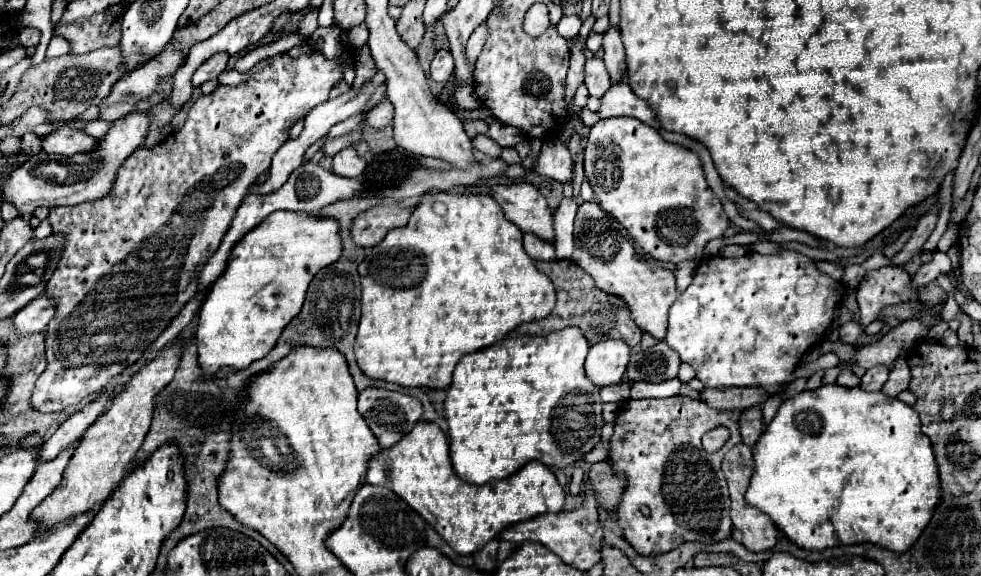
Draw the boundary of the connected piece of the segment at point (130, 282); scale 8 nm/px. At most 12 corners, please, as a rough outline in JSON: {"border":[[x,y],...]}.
{"border":[[276,55],[50,207],[32,405],[132,367],[292,123],[342,79]]}

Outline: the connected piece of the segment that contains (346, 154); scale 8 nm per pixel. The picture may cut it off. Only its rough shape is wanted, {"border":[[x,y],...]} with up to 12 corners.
{"border":[[348,147],[334,155],[332,171],[358,177],[366,161]]}

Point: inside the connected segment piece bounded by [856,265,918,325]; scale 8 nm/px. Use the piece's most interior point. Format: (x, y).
(889, 285)

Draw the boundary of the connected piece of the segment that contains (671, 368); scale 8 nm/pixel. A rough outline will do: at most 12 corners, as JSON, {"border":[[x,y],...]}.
{"border":[[664,341],[630,357],[630,381],[678,375],[680,357]]}

